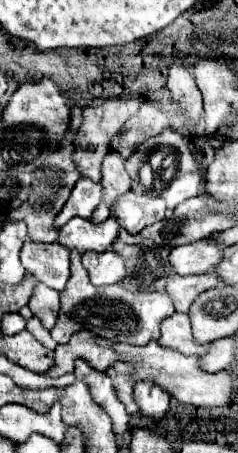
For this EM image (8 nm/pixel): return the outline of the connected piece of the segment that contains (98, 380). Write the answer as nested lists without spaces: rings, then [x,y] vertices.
[[[76,362],[76,370],[74,370],[76,380],[84,380],[90,388],[92,400],[106,410],[106,414],[112,418],[112,426],[116,434],[122,434],[128,430],[128,414],[124,410],[124,406],[120,404],[120,400],[116,398],[112,380],[104,374],[104,372],[94,372],[94,368],[90,368],[84,362]]]

